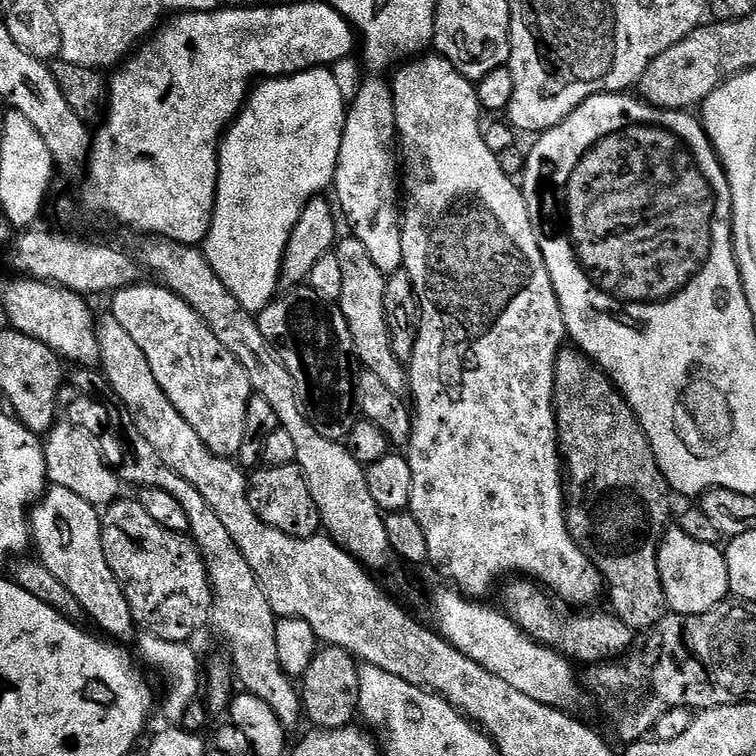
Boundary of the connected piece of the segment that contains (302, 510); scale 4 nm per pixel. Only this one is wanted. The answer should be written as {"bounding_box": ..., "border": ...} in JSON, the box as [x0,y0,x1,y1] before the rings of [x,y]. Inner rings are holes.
{"bounding_box":[248,463,322,540],"border":[[[296,463],[257,467],[248,476],[248,501],[254,514],[258,514],[258,518],[262,518],[266,526],[282,530],[282,534],[290,538],[305,540],[321,531],[322,525],[314,494],[310,494],[310,486],[306,486],[306,478]]]}

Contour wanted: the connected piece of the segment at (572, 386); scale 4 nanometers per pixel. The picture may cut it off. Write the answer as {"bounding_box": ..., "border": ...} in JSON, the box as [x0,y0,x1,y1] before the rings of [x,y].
{"bounding_box":[554,346,674,634],"border":[[[565,346],[556,355],[556,365],[554,366],[554,406],[556,407],[556,434],[560,437],[560,454],[566,469],[566,507],[564,513],[568,519],[570,534],[574,538],[574,542],[578,542],[578,546],[590,558],[590,562],[599,570],[600,577],[603,578],[606,585],[606,600],[608,596],[609,602],[612,603],[610,605],[611,611],[615,616],[622,622],[626,622],[626,626],[630,626],[633,634],[647,634],[659,629],[660,623],[670,615],[670,609],[668,599],[666,598],[666,590],[660,581],[658,550],[660,549],[660,544],[664,541],[664,533],[670,527],[668,519],[672,516],[672,500],[674,501],[674,496],[669,489],[666,478],[662,474],[662,470],[658,466],[658,462],[654,458],[654,450],[650,446],[650,442],[646,438],[638,418],[634,414],[634,410],[624,401],[624,396],[619,388],[613,384],[612,379],[590,357],[585,356],[575,346]]]}

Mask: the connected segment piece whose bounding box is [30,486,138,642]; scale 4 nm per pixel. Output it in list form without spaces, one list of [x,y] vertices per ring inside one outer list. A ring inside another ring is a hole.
[[[49,487],[30,509],[30,527],[35,555],[40,563],[78,598],[85,617],[93,620],[105,637],[116,642],[128,642],[138,632],[136,619],[132,617],[130,602],[106,562],[106,550],[102,550],[101,513],[97,505],[86,502],[65,488]]]

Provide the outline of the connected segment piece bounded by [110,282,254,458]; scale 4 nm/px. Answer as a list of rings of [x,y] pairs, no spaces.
[[[141,282],[118,289],[111,297],[111,316],[118,318],[126,334],[138,342],[142,354],[146,354],[146,362],[150,362],[150,370],[154,370],[154,378],[158,378],[158,386],[162,386],[166,398],[174,402],[174,410],[178,410],[178,414],[182,414],[182,418],[194,426],[198,438],[206,442],[215,456],[239,457],[242,433],[246,430],[246,406],[254,395],[250,378],[246,378],[246,370],[242,370],[238,358],[234,358],[234,354],[230,354],[230,350],[226,350],[226,346],[214,338],[204,319],[181,296],[176,296],[159,283],[148,283]]]

